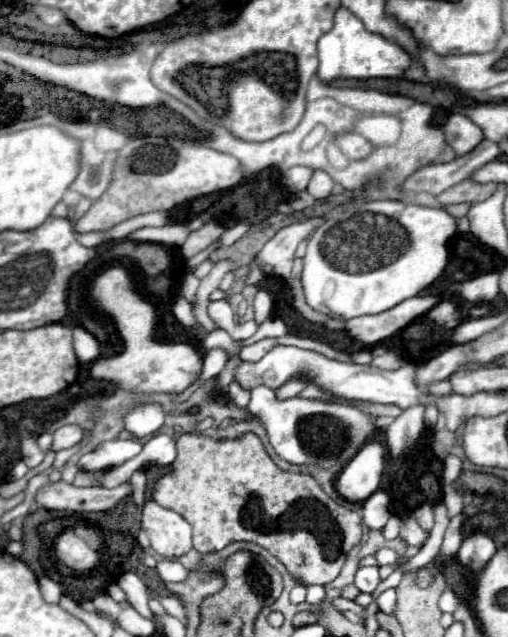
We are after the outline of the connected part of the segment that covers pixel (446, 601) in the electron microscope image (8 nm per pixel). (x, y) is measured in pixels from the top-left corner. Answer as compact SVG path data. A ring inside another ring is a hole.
M445 590L443 596L441 596L441 600L439 600L441 612L453 612L457 604L459 604L459 598L455 596L455 592L453 590Z

